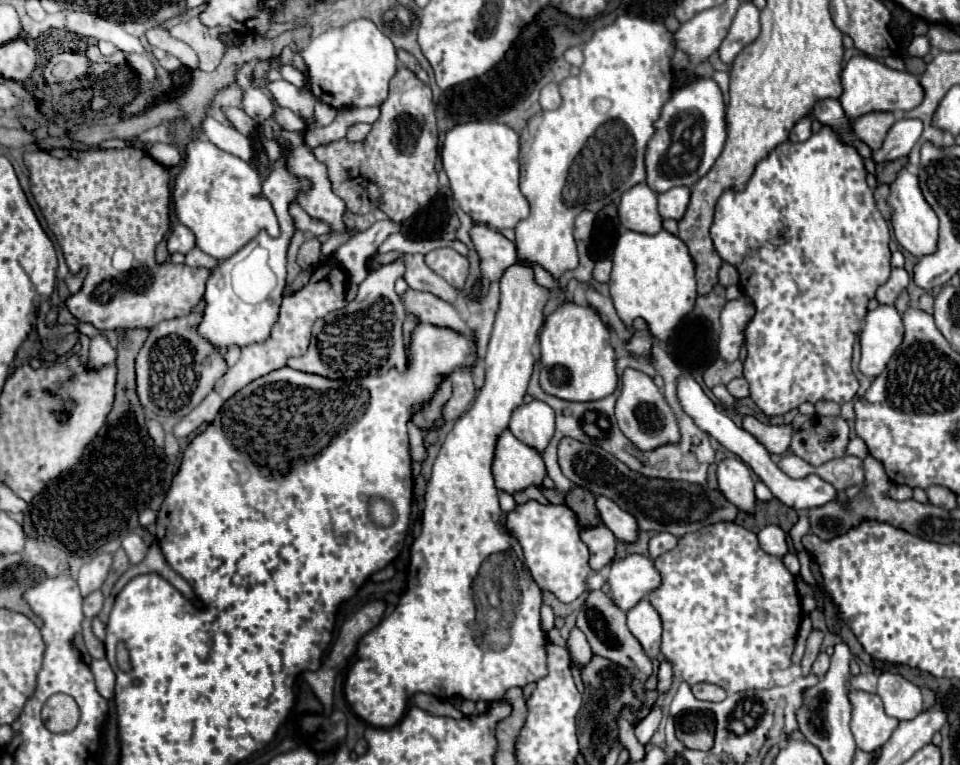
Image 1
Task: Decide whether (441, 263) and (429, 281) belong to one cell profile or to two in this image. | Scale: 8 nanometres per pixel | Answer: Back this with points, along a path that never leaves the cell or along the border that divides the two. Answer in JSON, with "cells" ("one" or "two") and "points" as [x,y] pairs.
{"cells":"two","points":[[424,255],[425,262],[429,265],[429,268],[433,269],[433,272],[436,272],[451,286],[462,292]]}

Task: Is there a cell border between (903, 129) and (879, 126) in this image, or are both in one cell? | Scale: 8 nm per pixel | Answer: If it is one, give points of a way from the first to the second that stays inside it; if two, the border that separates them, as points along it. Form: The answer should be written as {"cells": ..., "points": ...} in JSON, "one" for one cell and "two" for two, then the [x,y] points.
{"cells":"two","points":[[872,151],[881,148],[887,132],[889,132],[898,117]]}

